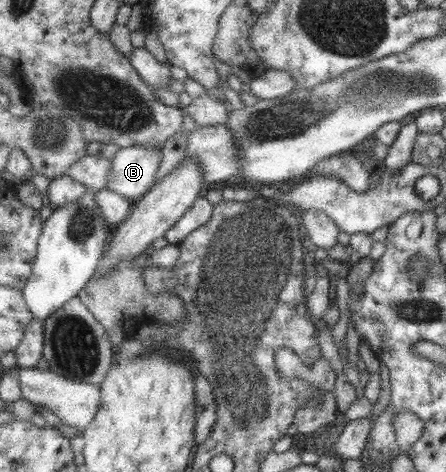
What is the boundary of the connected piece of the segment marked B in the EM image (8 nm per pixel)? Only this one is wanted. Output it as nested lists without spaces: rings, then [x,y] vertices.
[[[134,145],[121,148],[112,159],[109,188],[131,198],[141,199],[154,185],[162,164],[162,147]]]

